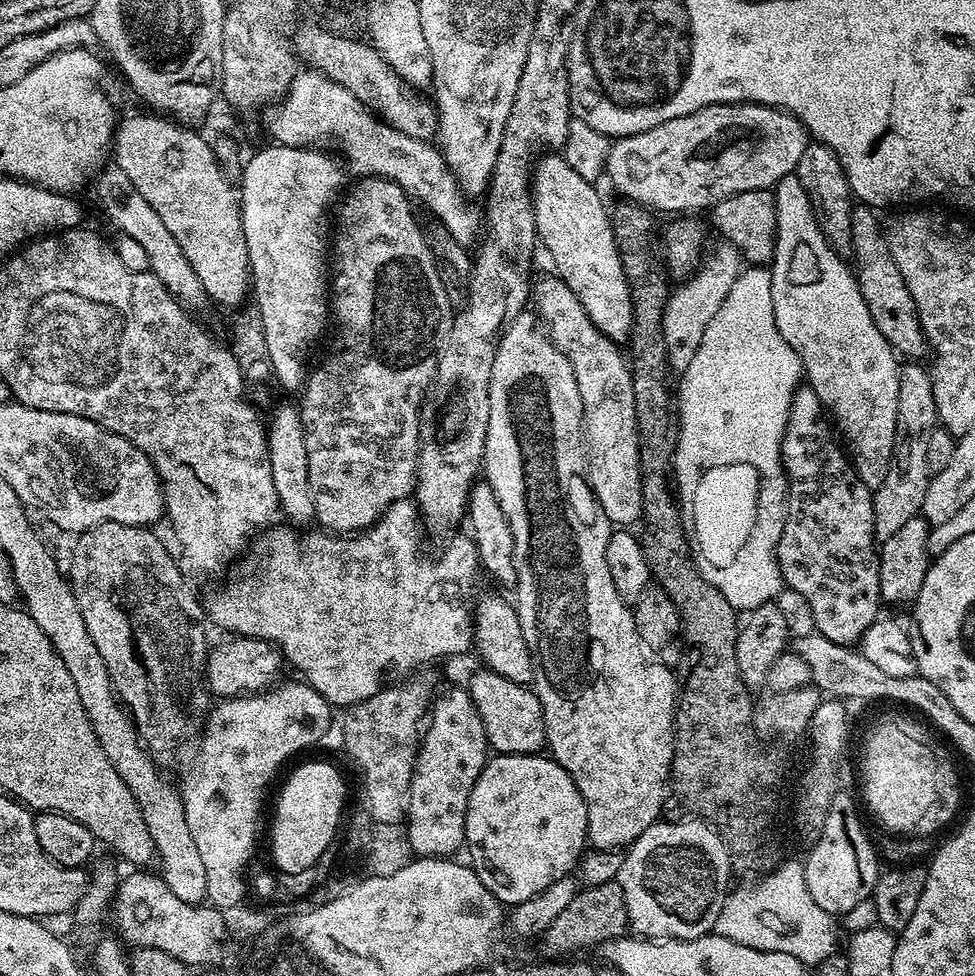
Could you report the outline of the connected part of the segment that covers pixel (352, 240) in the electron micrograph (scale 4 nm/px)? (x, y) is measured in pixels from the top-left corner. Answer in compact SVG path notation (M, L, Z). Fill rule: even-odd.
M370 176L361 179L359 182L356 182L356 185L354 185L352 189L350 188L351 187L347 189L347 192L349 191L348 197L346 197L344 201L342 201L343 199L339 201L339 204L341 203L340 213L338 213L337 216L335 213L334 216L334 224L337 224L336 241L334 241L333 244L331 241L330 244L330 312L334 317L334 328L336 324L336 337L332 340L332 349L329 350L328 357L326 357L325 360L317 366L317 368L315 365L315 367L309 371L302 389L302 395L304 395L304 397L301 398L300 402L298 401L300 418L305 430L307 457L309 459L309 484L312 487L311 496L313 498L314 510L316 511L314 520L315 523L323 529L323 531L331 532L333 534L359 534L371 528L372 525L380 519L381 514L384 513L391 504L398 502L399 500L409 499L409 497L413 495L416 487L416 463L418 462L418 450L420 449L420 406L424 403L424 395L428 392L428 387L432 385L432 379L436 373L436 357L438 355L438 336L436 340L436 331L438 331L440 327L443 329L450 320L449 302L446 290L443 288L443 284L439 280L439 268L428 249L428 244L425 240L425 231L423 229L420 230L419 226L416 225L416 216L412 213L411 206L408 205L408 200L410 201L409 193L404 192L402 190L402 186L398 186L389 180L384 180L380 176Z

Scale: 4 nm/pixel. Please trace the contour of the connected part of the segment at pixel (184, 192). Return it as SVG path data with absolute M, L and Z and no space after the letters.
M158 114L148 115L152 116L128 116L125 120L123 117L117 123L114 133L115 167L126 170L126 178L134 182L134 190L154 206L166 230L174 234L178 246L182 246L182 254L186 254L186 262L194 266L194 274L198 274L198 282L202 282L205 297L209 301L217 300L231 310L239 309L243 305L240 303L250 296L250 273L237 189L216 160L216 150L211 143L207 144L198 133L191 132L188 129L191 127Z

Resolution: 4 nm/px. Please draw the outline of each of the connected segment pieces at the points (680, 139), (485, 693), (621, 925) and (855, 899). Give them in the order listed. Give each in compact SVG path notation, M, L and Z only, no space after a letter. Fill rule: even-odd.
M715 104L714 106L706 106L694 114L686 114L682 118L670 118L670 122L662 122L662 126L654 126L642 134L619 137L613 143L610 154L608 155L606 180L612 183L613 190L620 195L617 197L623 198L625 201L633 204L640 204L643 208L655 210L657 213L700 214L696 212L702 211L703 208L704 211L710 210L715 204L722 202L726 198L730 198L734 194L742 194L746 190L775 189L776 183L779 180L795 173L798 161L802 159L802 150L806 150L809 142L808 131L802 126L800 119L790 115L789 112L782 111L781 108L771 108L765 104Z
M480 666L475 670L480 676L472 672L467 677L466 687L478 710L478 718L482 718L489 749L493 753L506 756L510 754L537 755L545 747L546 730L542 706L535 691L523 684L510 682L510 678L502 678L498 674L488 676L491 671L489 668Z
M615 880L602 882L602 886L593 888L581 887L577 891L574 902L550 922L550 926L544 932L545 957L566 958L570 952L580 952L583 948L595 949L608 940L619 940L629 931L628 915L626 914L626 898L622 894L622 886Z
M843 790L837 791L828 803L824 825L813 844L816 845L813 846L808 860L803 861L804 873L806 886L810 886L810 894L814 897L814 902L822 906L822 910L843 914L854 910L858 902L871 897L876 878L882 871L878 863L878 852L874 844L868 841L868 836L860 825L855 802Z

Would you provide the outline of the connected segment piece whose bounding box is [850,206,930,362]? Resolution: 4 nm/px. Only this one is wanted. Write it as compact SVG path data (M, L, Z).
M856 206L852 210L852 247L850 252L851 255L856 255L856 264L854 260L856 281L860 283L862 298L866 298L866 306L870 310L870 318L874 318L874 326L878 326L878 330L882 330L882 338L886 338L886 342L890 342L892 351L905 361L920 362L923 361L924 355L925 357L929 355L928 340L920 325L918 310L914 306L914 298L910 298L910 290L906 290L906 282L898 270L898 262L894 262L894 254L890 254L888 237L882 227L882 220L880 224L880 220L876 216L879 215L867 206Z

